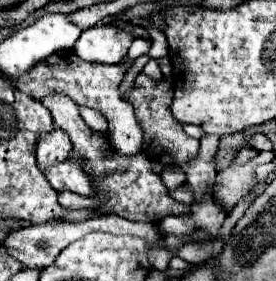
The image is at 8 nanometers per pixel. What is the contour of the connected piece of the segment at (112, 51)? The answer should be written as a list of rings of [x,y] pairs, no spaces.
[[[109,23],[102,24],[83,31],[73,47],[73,52],[85,61],[117,65],[127,55],[133,39],[135,37],[125,29]]]

